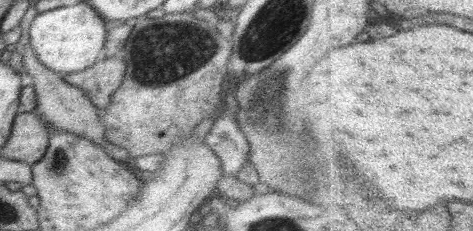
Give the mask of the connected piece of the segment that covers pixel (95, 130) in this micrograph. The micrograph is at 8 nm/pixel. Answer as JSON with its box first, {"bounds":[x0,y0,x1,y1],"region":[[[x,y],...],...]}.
{"bounds":[21,44,109,149],"region":[[[26,44],[23,47],[23,54],[21,64],[27,69],[27,74],[33,77],[33,87],[37,95],[37,105],[39,112],[44,115],[52,127],[55,127],[63,132],[69,132],[83,136],[97,144],[97,146],[107,149],[109,139],[105,135],[105,128],[107,128],[102,119],[99,117],[99,109],[89,99],[89,96],[81,88],[77,88],[61,79],[58,72],[53,71],[47,66],[43,65],[37,52],[31,48],[31,44]]]}

